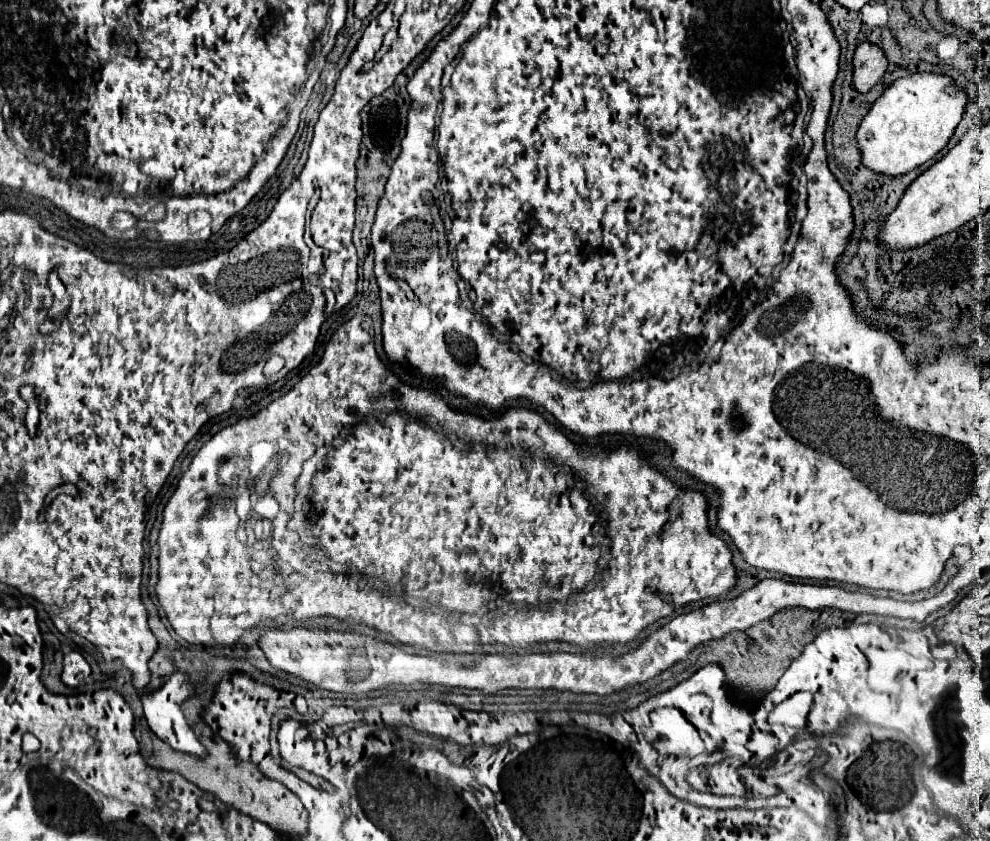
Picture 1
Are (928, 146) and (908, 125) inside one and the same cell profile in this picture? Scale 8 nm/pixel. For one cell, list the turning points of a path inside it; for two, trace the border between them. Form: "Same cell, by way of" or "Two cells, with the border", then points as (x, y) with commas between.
Same cell, by way of (918, 138)

